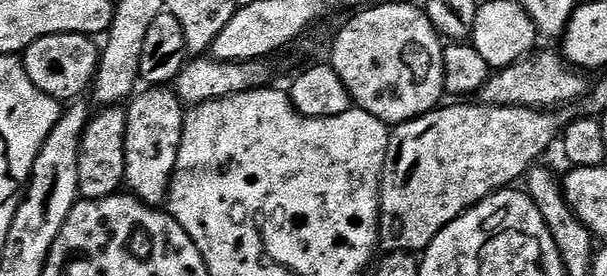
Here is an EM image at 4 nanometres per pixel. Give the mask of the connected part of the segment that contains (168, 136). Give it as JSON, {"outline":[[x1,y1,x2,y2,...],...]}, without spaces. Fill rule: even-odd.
{"outline":[[146,89,143,95,135,94,126,107,126,140,124,141,126,180,124,183,129,194,148,207,158,209,167,202,170,193,170,178,178,168,183,118,184,103,182,107,181,101,170,92,170,89]]}

